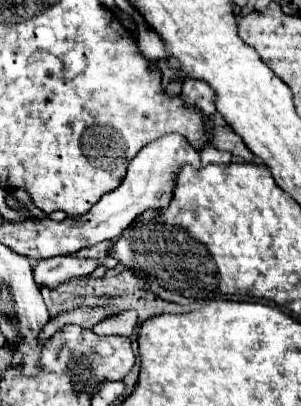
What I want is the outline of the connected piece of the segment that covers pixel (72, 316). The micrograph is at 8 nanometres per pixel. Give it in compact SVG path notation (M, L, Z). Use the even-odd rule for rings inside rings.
M109 307L76 308L60 313L46 325L43 332L41 332L41 340L39 341L43 343L66 324L76 324L82 328L92 329L100 321L114 315L115 312Z

